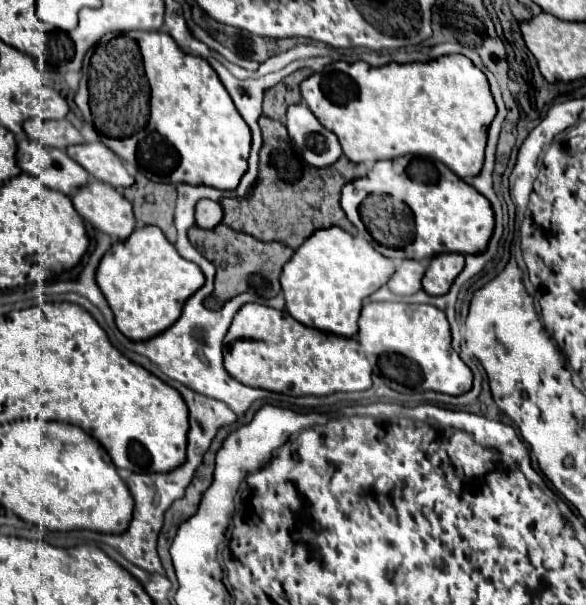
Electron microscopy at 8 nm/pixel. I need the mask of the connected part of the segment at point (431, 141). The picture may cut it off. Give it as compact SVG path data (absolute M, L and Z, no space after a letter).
M445 55L427 63L387 63L383 67L371 67L365 61L335 61L321 73L301 81L301 97L313 115L339 137L343 153L353 163L393 159L411 153L435 157L459 177L473 177L479 173L487 129L497 113L485 73L465 55Z

